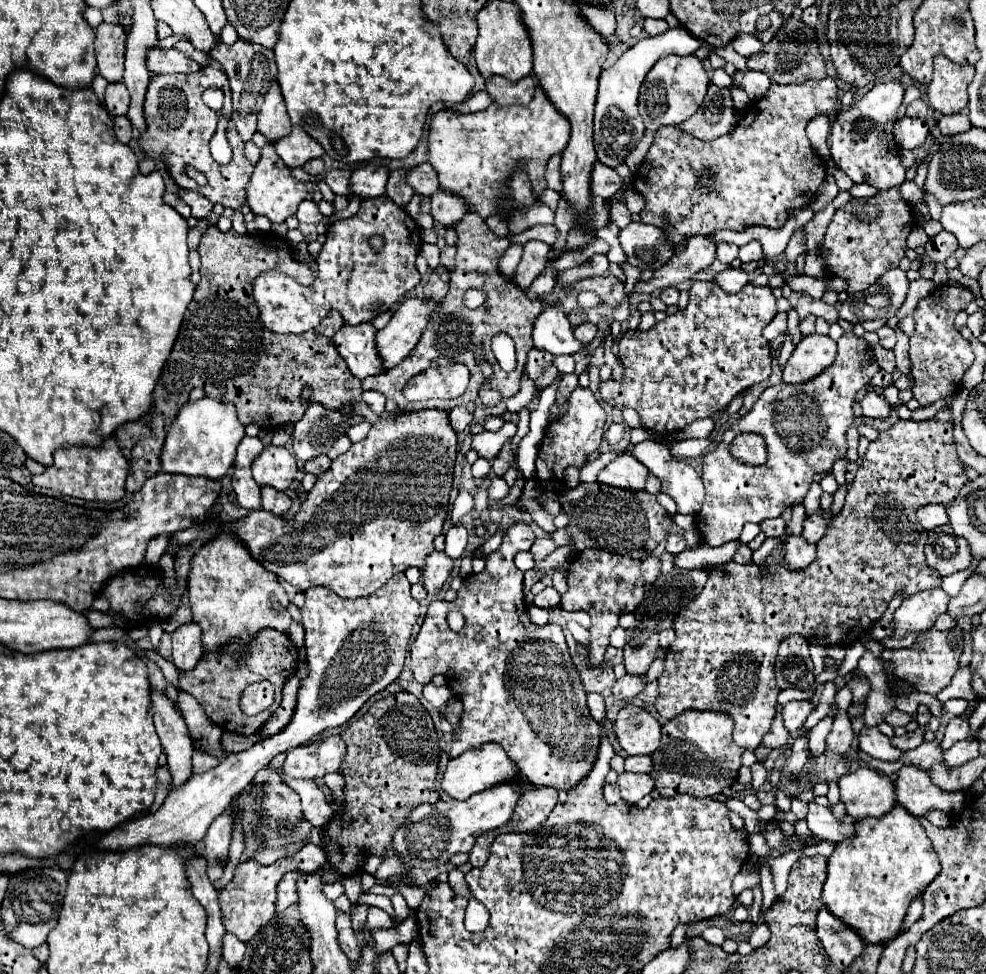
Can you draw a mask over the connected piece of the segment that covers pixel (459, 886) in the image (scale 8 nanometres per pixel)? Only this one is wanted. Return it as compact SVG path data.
M452 869L448 873L448 885L452 887L454 893L460 893L460 895L466 895L468 897L468 887L466 887L466 879L464 879L464 873L460 869Z

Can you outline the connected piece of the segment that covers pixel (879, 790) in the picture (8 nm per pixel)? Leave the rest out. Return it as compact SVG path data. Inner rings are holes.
M860 767L858 771L840 777L838 785L840 785L840 801L846 805L848 815L856 819L882 817L894 805L898 805L894 782L888 776L876 773L874 769Z

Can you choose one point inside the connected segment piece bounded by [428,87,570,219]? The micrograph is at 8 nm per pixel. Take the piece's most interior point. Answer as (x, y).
(473, 155)

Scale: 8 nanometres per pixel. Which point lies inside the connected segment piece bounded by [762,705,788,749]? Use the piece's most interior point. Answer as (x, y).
(776, 737)

